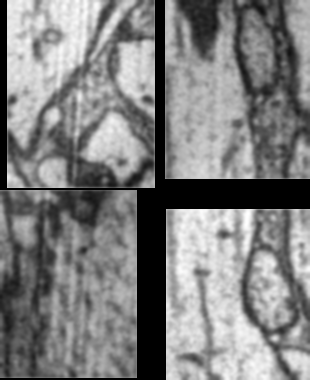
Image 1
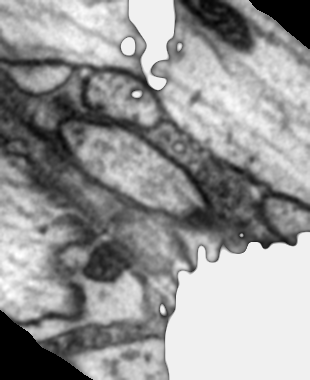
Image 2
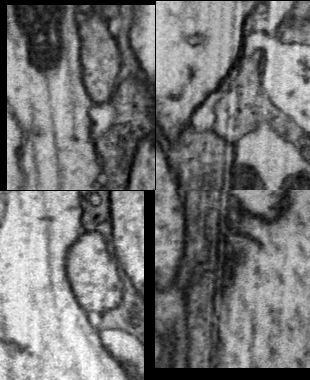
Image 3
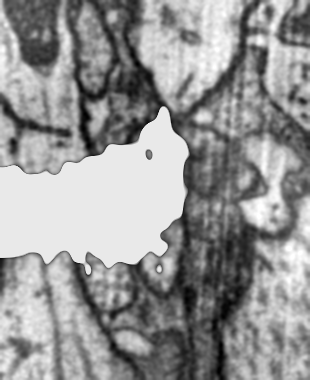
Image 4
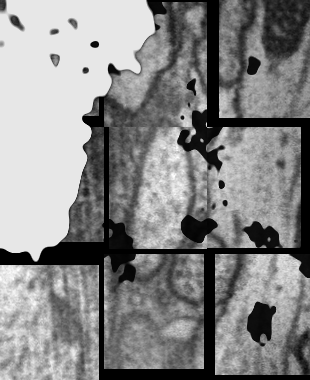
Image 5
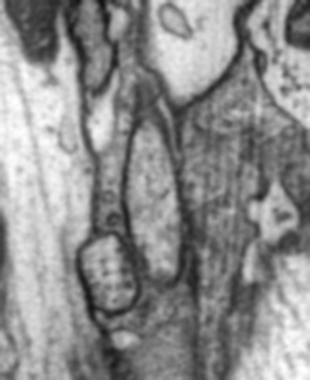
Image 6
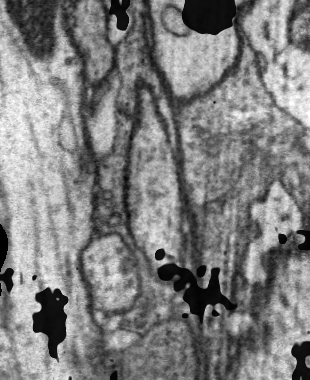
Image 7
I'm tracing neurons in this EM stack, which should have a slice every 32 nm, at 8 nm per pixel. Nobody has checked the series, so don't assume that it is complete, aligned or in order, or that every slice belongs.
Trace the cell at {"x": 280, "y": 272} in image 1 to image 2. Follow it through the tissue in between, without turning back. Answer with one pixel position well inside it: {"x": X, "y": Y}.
{"x": 120, "y": 96}

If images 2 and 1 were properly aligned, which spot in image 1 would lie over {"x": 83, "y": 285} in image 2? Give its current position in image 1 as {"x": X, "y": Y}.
{"x": 126, "y": 183}

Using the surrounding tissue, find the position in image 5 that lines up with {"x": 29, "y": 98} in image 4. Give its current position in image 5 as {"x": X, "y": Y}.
{"x": 292, "y": 89}

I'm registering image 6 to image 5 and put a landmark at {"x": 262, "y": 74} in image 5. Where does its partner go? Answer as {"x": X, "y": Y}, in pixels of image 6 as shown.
{"x": 59, "y": 83}

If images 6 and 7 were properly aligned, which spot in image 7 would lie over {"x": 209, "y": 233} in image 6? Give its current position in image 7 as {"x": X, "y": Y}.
{"x": 209, "y": 233}

